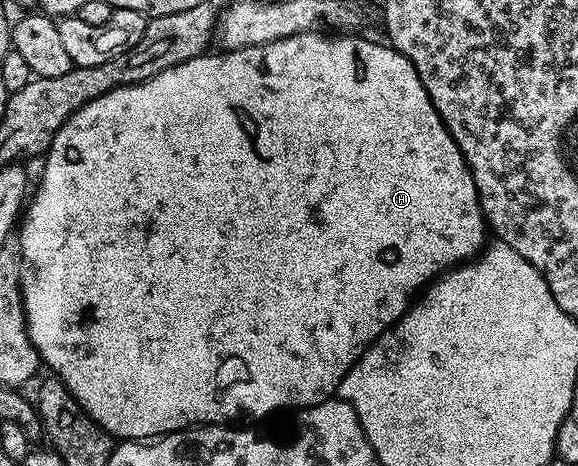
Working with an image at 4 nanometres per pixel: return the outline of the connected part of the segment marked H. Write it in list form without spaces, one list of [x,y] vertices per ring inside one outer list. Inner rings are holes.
[[[315,29],[286,36],[270,44],[258,44],[241,50],[224,50],[219,52],[220,54],[205,52],[182,64],[174,64],[174,68],[166,68],[166,72],[158,72],[158,76],[150,80],[132,82],[129,86],[119,86],[98,96],[91,104],[78,108],[78,112],[71,114],[62,124],[62,128],[58,128],[54,140],[48,145],[42,158],[44,179],[37,186],[35,183],[36,202],[32,200],[27,203],[26,217],[18,226],[18,236],[20,232],[18,258],[22,263],[20,291],[24,297],[24,319],[28,325],[30,340],[40,353],[41,363],[52,369],[49,371],[60,378],[62,384],[66,384],[74,400],[78,400],[81,408],[107,434],[111,434],[113,439],[155,440],[166,434],[177,434],[180,430],[220,424],[225,420],[232,420],[228,418],[238,417],[239,414],[245,414],[248,418],[268,418],[279,410],[296,412],[301,407],[316,406],[320,402],[327,401],[339,391],[340,381],[344,379],[357,357],[363,354],[365,348],[375,338],[386,333],[406,313],[417,291],[427,287],[441,274],[477,257],[485,249],[486,223],[474,184],[474,176],[458,144],[452,139],[446,124],[438,116],[414,64],[410,64],[406,56],[393,50],[391,45],[379,46],[368,38],[355,38],[356,36],[352,32],[321,32]]]

